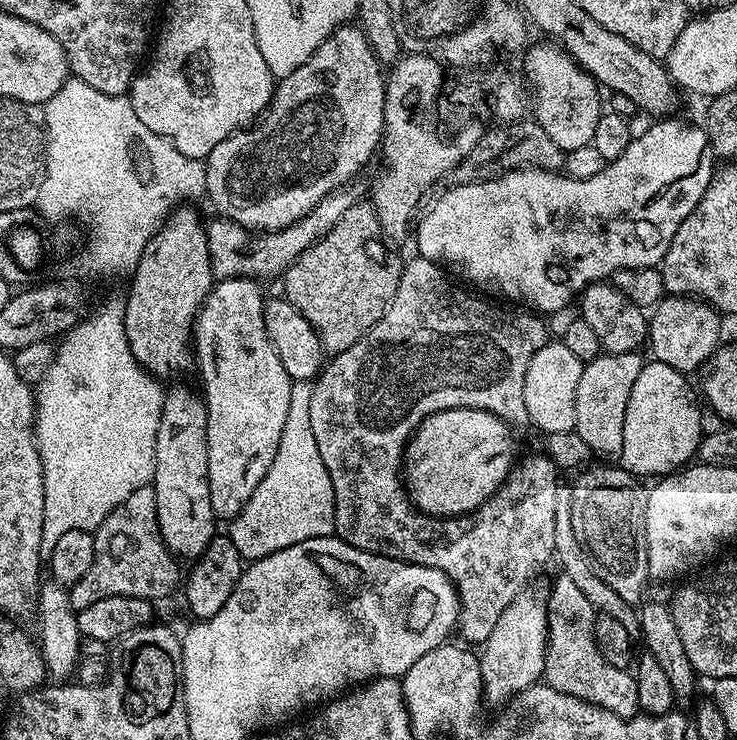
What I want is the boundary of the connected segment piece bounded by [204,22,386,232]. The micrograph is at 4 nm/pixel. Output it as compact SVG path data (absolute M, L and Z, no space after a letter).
M349 22L342 25L341 28L335 28L330 34L330 38L326 38L326 42L322 42L322 46L318 46L318 50L314 50L314 54L310 54L310 58L306 62L302 62L302 66L298 66L298 70L294 70L294 74L283 77L275 85L270 108L271 111L280 112L280 128L276 124L268 124L265 128L252 126L247 130L233 132L222 142L218 142L218 146L214 146L214 150L210 150L204 165L206 186L208 187L206 196L207 199L212 199L213 206L217 208L215 211L219 215L225 216L227 220L238 222L238 226L249 228L252 232L277 232L298 222L298 218L310 214L310 210L314 210L314 206L318 206L318 202L322 202L322 198L329 196L336 188L342 188L345 184L355 181L359 177L356 175L367 166L368 159L375 152L377 155L384 138L384 82L386 76L383 71L380 73L380 68L382 69L381 61L377 60L372 53L364 31L359 26Z

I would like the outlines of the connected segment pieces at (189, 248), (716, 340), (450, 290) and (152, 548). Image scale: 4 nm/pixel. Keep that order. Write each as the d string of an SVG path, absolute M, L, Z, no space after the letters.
M177 206L172 209L168 219L158 231L146 242L140 260L131 273L132 285L128 288L128 296L124 300L124 329L126 342L130 342L130 350L134 358L144 369L157 378L172 376L190 356L190 341L194 336L196 315L212 291L214 277L208 254L208 230L205 221L192 206Z
M665 295L651 309L648 321L647 347L652 347L651 359L662 362L666 366L674 366L674 370L685 374L703 369L712 353L721 347L720 340L721 313L717 312L706 301L690 296Z
M415 258L408 260L402 270L402 278L398 282L398 290L386 310L382 314L379 322L369 330L350 350L342 350L335 353L323 365L322 371L316 377L312 385L310 394L310 426L314 430L314 442L318 442L318 454L322 454L322 462L330 474L330 482L334 486L334 518L336 519L335 535L341 540L346 541L350 546L358 550L373 552L379 556L385 556L391 560L400 560L403 564L417 564L426 566L434 570L442 570L452 580L452 585L456 587L456 592L460 596L460 622L458 625L458 636L465 645L482 646L486 638L490 638L498 618L502 618L502 610L514 602L516 596L525 591L528 579L543 566L547 560L551 561L554 556L554 514L558 511L558 494L562 487L560 481L561 473L558 471L552 457L547 454L541 456L528 456L519 461L508 479L504 481L490 499L477 508L475 512L467 516L425 516L423 512L417 512L416 507L412 505L408 498L407 492L404 491L404 482L402 479L402 461L404 458L404 449L409 440L412 438L416 427L422 423L428 416L438 414L442 410L451 408L477 408L486 410L498 418L502 418L510 426L525 423L528 420L526 414L526 398L522 394L522 386L526 382L526 366L530 366L530 358L541 348L543 344L549 343L548 328L543 324L539 315L533 314L528 310L516 310L520 312L507 312L504 308L495 308L492 304L487 304L484 300L479 300L471 291L463 292L456 284L448 281L449 273L441 265L435 264L432 260Z
M150 486L139 488L96 529L94 562L90 562L90 570L67 589L68 604L73 612L78 613L86 610L86 606L94 606L94 602L102 602L102 598L115 596L159 602L175 588L177 591L182 572L176 569L176 564L177 557L164 547L164 539L158 530L154 490Z

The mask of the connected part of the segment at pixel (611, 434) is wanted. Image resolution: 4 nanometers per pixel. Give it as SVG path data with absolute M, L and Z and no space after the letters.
M639 351L626 354L609 352L585 363L582 378L578 378L578 394L574 398L574 431L593 450L593 453L615 457L622 450L622 426L626 422L626 402L630 390L646 362Z

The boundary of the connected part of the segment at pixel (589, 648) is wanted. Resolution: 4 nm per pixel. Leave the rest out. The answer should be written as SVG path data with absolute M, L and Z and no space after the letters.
M557 575L552 584L552 593L547 593L548 605L548 649L544 659L543 679L554 690L562 690L562 694L570 694L574 698L582 698L599 708L610 710L624 720L640 712L638 702L638 686L635 675L628 668L610 666L606 658L602 658L602 650L598 650L596 641L596 608L570 582L566 575Z

